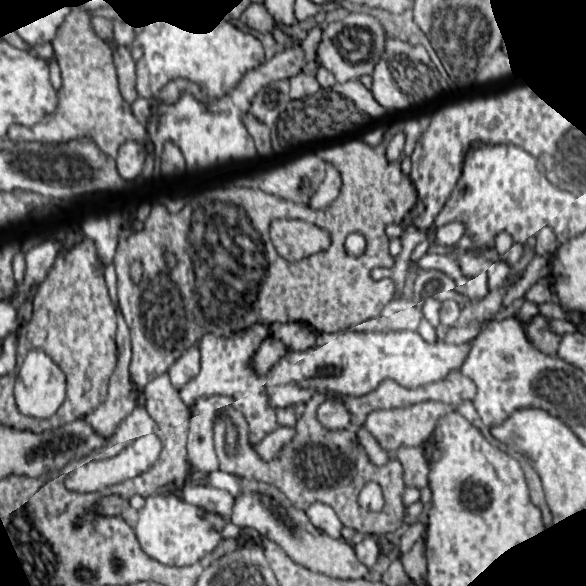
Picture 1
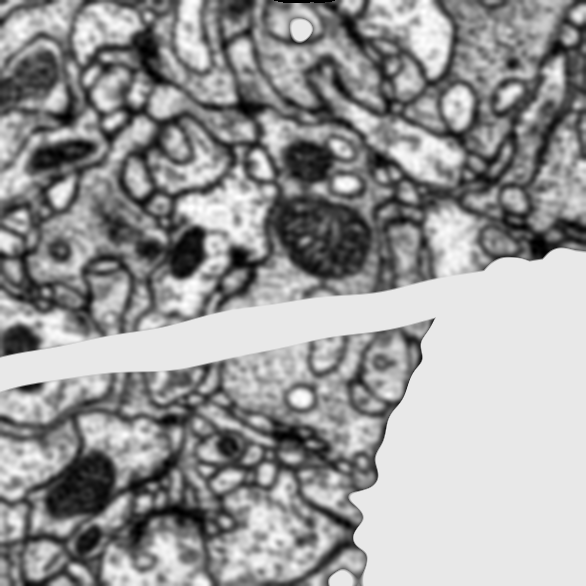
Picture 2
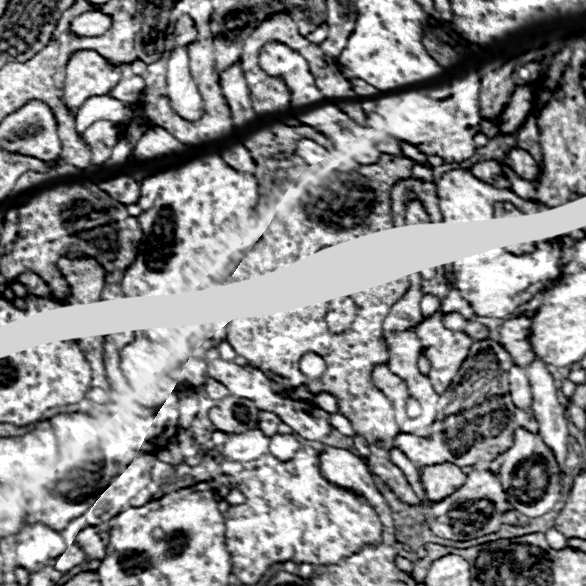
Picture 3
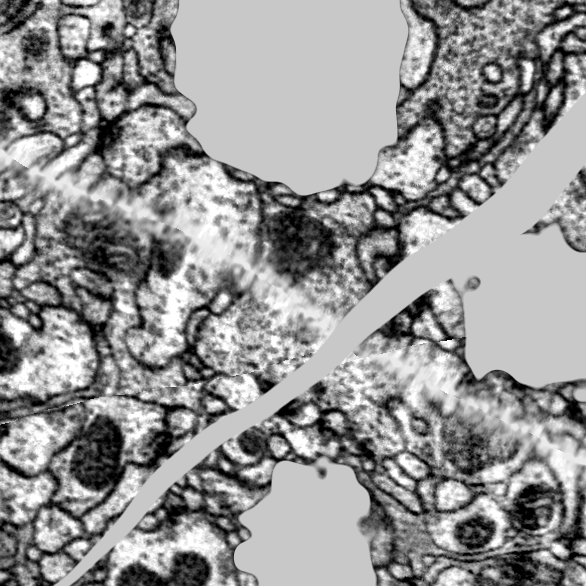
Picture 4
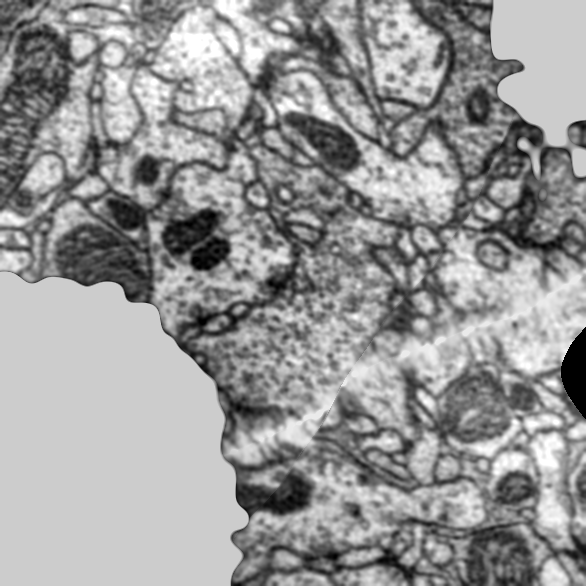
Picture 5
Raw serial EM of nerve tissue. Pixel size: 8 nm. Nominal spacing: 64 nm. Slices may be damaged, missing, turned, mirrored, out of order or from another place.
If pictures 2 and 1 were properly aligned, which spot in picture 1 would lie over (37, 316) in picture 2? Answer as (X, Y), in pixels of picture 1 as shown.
(443, 492)

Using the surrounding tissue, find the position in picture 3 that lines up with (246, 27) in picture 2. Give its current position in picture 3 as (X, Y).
(236, 72)

